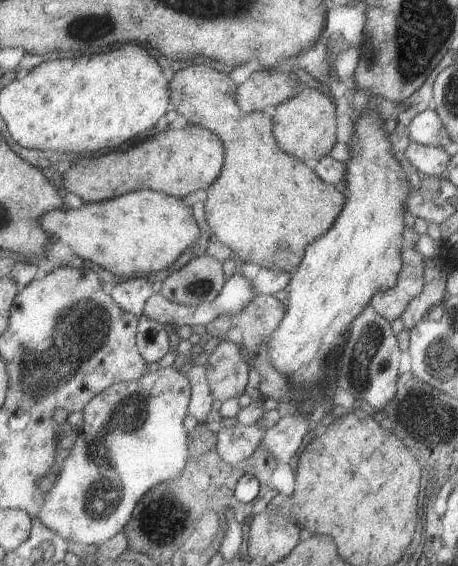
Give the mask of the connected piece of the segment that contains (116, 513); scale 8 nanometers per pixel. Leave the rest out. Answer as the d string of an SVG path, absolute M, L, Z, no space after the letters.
M172 366L160 368L158 371L146 374L134 381L120 382L111 385L102 393L96 395L96 397L93 397L92 401L87 403L87 406L82 410L84 423L80 428L81 434L78 441L75 443L75 448L72 449L70 457L64 459L62 471L54 489L46 493L44 507L39 513L39 518L44 522L44 525L57 531L68 541L78 542L84 546L98 545L100 547L101 544L108 541L111 537L114 537L118 532L124 532L129 521L132 519L135 507L139 504L139 501L142 500L142 495L144 495L148 489L152 489L154 485L158 485L160 481L165 482L179 478L187 467L189 458L189 431L186 429L186 425L184 425L184 417L188 415L190 399L192 399L192 382L190 378L183 371Z

